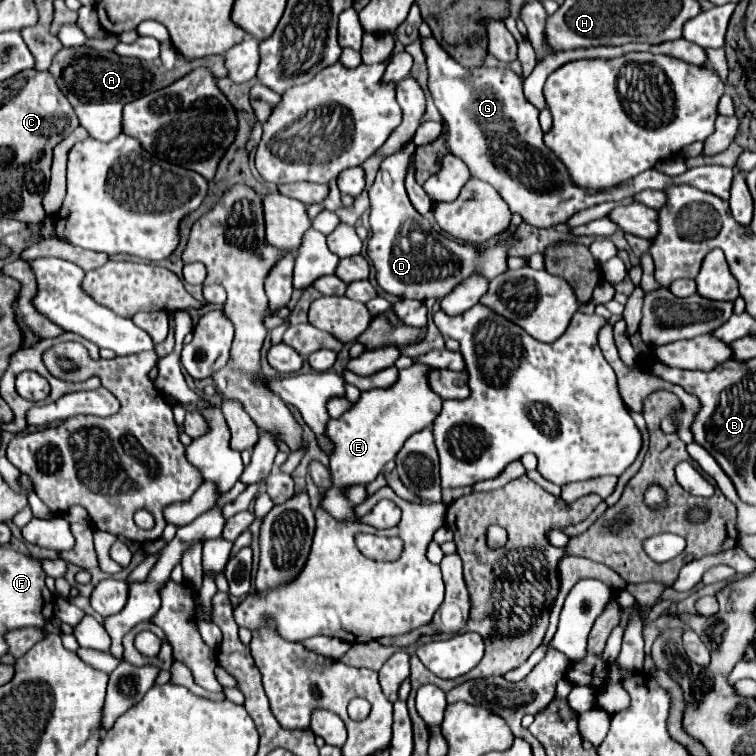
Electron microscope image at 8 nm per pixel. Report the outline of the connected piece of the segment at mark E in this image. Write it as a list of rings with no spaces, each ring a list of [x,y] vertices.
[[[413,364],[405,370],[399,370],[399,378],[393,386],[361,392],[359,400],[341,418],[327,422],[325,438],[333,444],[333,450],[329,454],[329,472],[333,486],[327,490],[321,506],[337,520],[353,518],[353,506],[341,494],[341,490],[351,484],[373,482],[383,466],[397,456],[405,440],[421,428],[429,428],[441,412],[443,400],[437,398],[429,384],[425,384],[425,372],[427,366],[423,364]]]

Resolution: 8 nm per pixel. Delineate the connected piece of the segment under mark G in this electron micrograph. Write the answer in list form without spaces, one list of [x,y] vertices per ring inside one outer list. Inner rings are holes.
[[[433,36],[423,38],[423,52],[429,68],[429,90],[445,120],[451,152],[469,166],[475,178],[491,184],[513,214],[519,214],[523,222],[535,228],[561,224],[571,214],[601,202],[623,202],[645,188],[665,190],[671,184],[691,184],[699,190],[729,200],[733,168],[727,166],[691,168],[675,178],[669,178],[657,170],[647,170],[635,178],[629,178],[625,184],[605,188],[603,192],[581,188],[573,182],[565,164],[561,164],[555,152],[543,142],[543,132],[537,120],[539,110],[525,100],[521,80],[513,70],[485,66],[467,70],[455,62],[437,44],[437,40],[433,40]]]

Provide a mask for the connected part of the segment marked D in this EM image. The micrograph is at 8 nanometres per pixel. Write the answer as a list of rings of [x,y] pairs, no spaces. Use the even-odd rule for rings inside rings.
[[[409,142],[399,154],[393,154],[381,162],[379,174],[369,188],[371,200],[371,236],[367,240],[367,256],[375,266],[377,284],[393,296],[411,298],[411,300],[429,300],[429,298],[445,298],[455,286],[471,278],[473,274],[491,280],[507,270],[505,246],[489,246],[477,248],[475,244],[461,244],[453,238],[435,232],[435,228],[425,220],[409,202],[403,180],[407,172],[407,164],[411,154],[415,152],[415,144]]]

